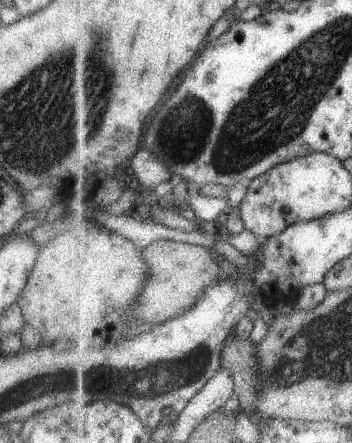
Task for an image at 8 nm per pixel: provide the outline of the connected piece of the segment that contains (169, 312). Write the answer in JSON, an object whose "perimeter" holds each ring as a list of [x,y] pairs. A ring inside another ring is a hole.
{"perimeter":[[[164,239],[154,242],[143,255],[150,267],[150,277],[140,298],[138,314],[141,324],[164,323],[184,316],[200,302],[204,290],[223,276],[218,262],[219,252],[204,246]]]}

